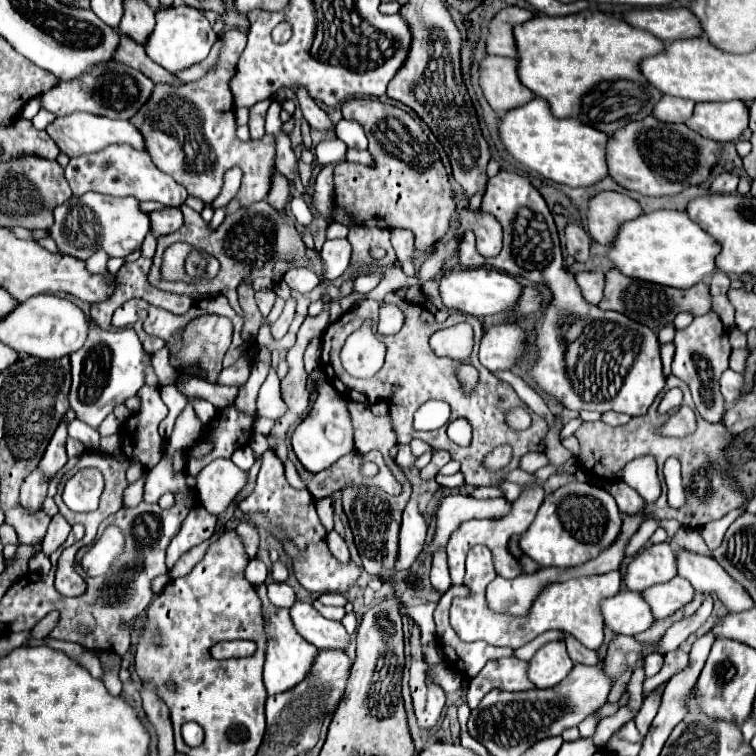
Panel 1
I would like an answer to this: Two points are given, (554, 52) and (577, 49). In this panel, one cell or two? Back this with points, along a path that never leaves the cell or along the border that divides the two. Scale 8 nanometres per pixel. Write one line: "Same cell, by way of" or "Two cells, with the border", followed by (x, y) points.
Same cell, by way of (564, 45)

